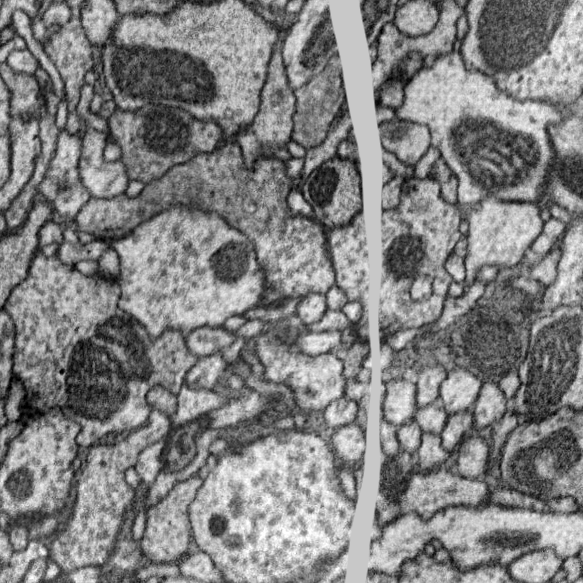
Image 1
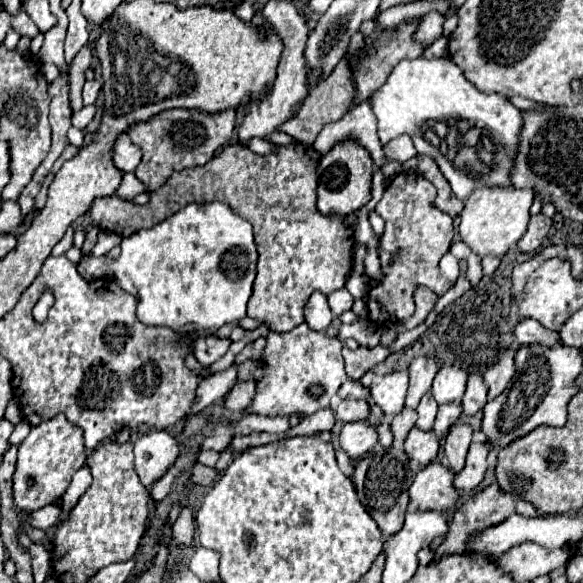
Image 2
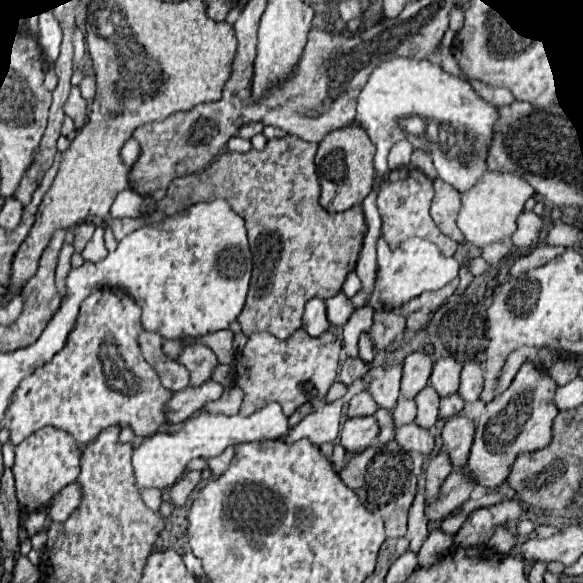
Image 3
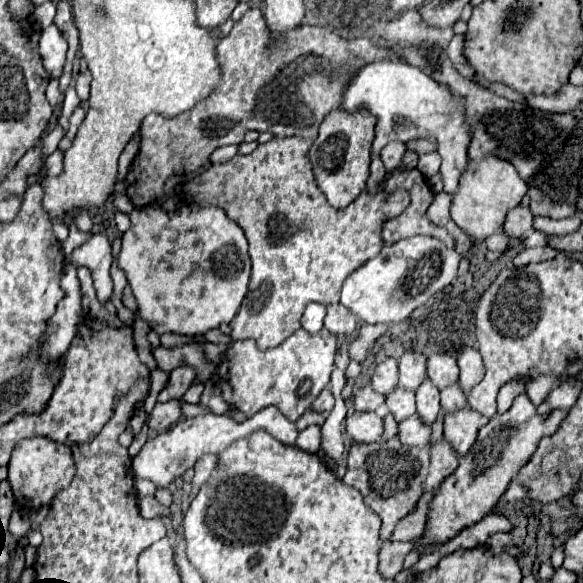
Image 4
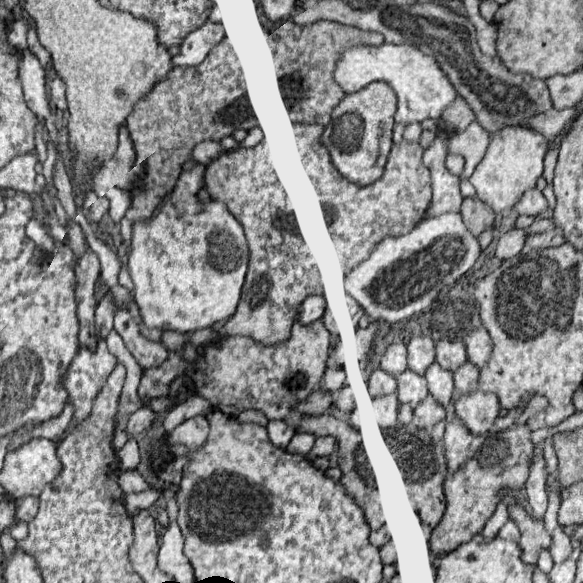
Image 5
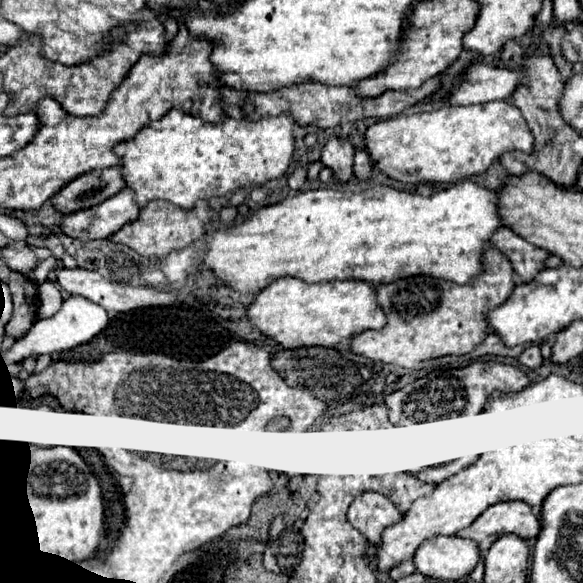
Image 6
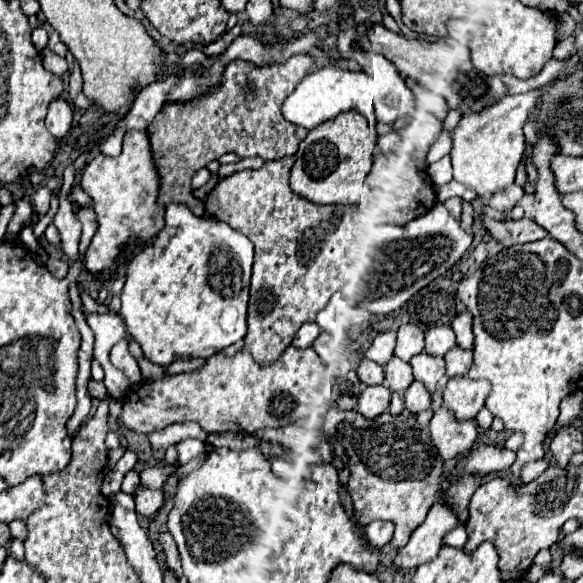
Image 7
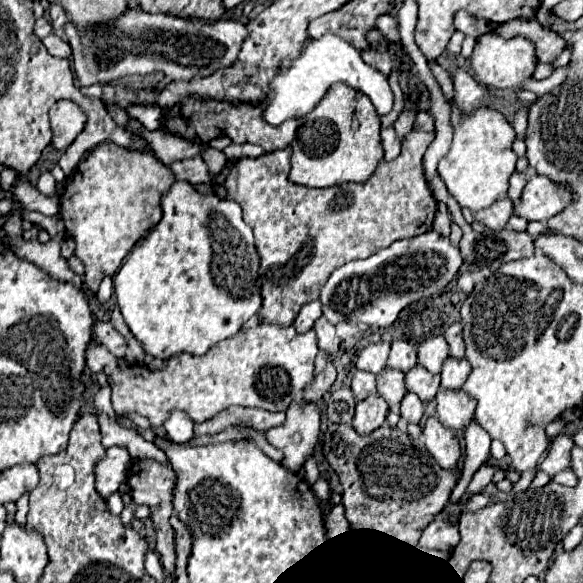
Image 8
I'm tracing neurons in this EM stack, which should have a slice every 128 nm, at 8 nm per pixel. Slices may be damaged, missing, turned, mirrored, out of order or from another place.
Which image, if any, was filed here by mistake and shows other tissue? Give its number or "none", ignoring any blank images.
6

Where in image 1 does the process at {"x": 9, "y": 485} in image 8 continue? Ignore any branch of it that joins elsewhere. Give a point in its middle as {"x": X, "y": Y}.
{"x": 37, "y": 477}

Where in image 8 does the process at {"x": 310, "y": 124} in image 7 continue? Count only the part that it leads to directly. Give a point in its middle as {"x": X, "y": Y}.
{"x": 293, "y": 94}

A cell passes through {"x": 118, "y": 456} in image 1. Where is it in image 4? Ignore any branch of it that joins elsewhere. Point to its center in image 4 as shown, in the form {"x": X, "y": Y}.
{"x": 88, "y": 568}

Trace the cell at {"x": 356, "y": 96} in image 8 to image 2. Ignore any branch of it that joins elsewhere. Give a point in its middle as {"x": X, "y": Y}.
{"x": 345, "y": 177}

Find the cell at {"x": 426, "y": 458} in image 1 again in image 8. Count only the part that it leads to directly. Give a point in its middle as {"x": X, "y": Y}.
{"x": 413, "y": 411}

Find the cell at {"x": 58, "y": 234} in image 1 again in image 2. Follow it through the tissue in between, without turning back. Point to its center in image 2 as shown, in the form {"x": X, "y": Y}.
{"x": 61, "y": 248}

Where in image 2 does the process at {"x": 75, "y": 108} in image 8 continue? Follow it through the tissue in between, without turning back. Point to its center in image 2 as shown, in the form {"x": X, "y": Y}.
{"x": 38, "y": 8}

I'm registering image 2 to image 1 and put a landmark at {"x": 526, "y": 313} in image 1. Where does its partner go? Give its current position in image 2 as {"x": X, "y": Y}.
{"x": 513, "y": 313}

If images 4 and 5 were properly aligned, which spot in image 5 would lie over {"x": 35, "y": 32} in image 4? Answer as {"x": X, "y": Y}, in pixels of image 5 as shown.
{"x": 7, "y": 48}

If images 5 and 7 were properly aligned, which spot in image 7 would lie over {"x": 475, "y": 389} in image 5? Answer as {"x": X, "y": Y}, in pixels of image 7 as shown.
{"x": 466, "y": 382}

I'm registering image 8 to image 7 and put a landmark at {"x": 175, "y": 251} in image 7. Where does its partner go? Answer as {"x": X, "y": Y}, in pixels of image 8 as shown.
{"x": 179, "y": 233}

